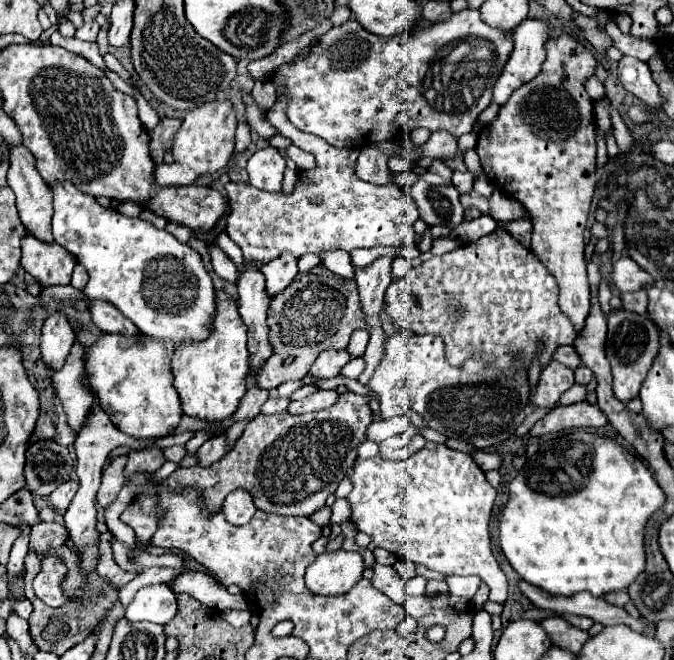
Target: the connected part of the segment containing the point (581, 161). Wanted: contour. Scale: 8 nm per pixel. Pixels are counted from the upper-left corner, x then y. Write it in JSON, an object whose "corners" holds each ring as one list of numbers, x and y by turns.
{"corners":[[569,35,549,39,545,43,545,49,547,59,543,63,541,73,511,93,509,101,499,109,497,119,481,129,475,151,481,159,483,171,495,173,493,183,503,193,509,193,515,201,519,201,537,219,531,237,531,251,557,279,559,307,569,317,579,337,591,307,591,293,583,259,583,231,589,215,591,197,595,191,595,117,593,101,585,93,583,81,595,71,597,61,579,41,571,39]]}

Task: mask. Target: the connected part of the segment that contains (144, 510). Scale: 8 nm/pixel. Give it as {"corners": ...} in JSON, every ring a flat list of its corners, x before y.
{"corners":[[141,495,141,499,133,499,123,511,121,521,133,527,137,543,149,543,153,531,157,529,157,507,153,507,153,495]]}

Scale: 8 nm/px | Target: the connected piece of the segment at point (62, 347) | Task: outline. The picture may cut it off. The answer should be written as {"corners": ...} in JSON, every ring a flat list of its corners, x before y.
{"corners":[[53,311,45,323,43,323,43,335,41,335,41,355,47,367,57,369,69,355,69,349,73,345,75,331,71,329,67,317,63,311]]}

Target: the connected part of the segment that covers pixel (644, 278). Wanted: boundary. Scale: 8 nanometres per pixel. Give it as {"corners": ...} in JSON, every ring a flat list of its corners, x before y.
{"corners":[[621,255,621,259,617,259,611,265,611,281,617,287,617,291,625,293,625,291,641,289,645,283,649,283,649,275,645,275,645,271,641,271,641,267,633,263,633,259]]}

